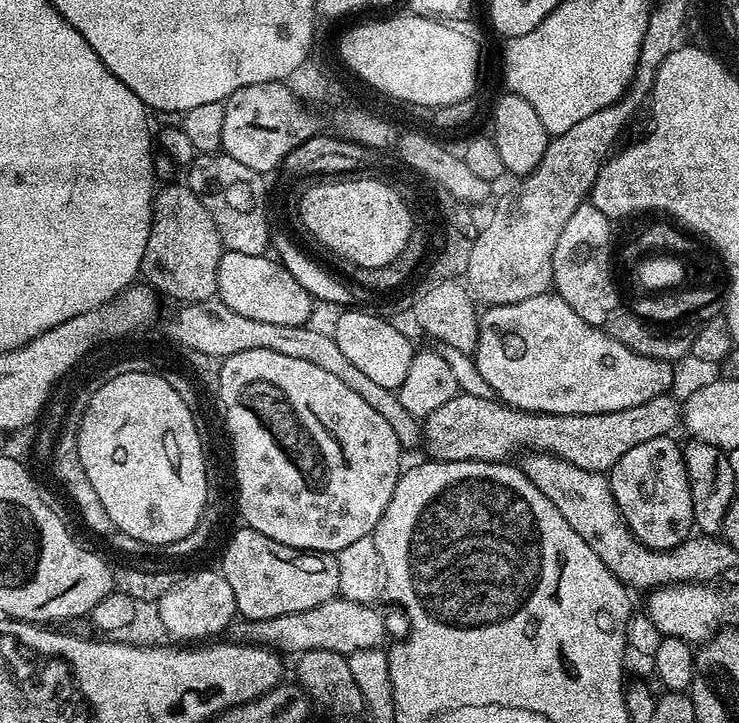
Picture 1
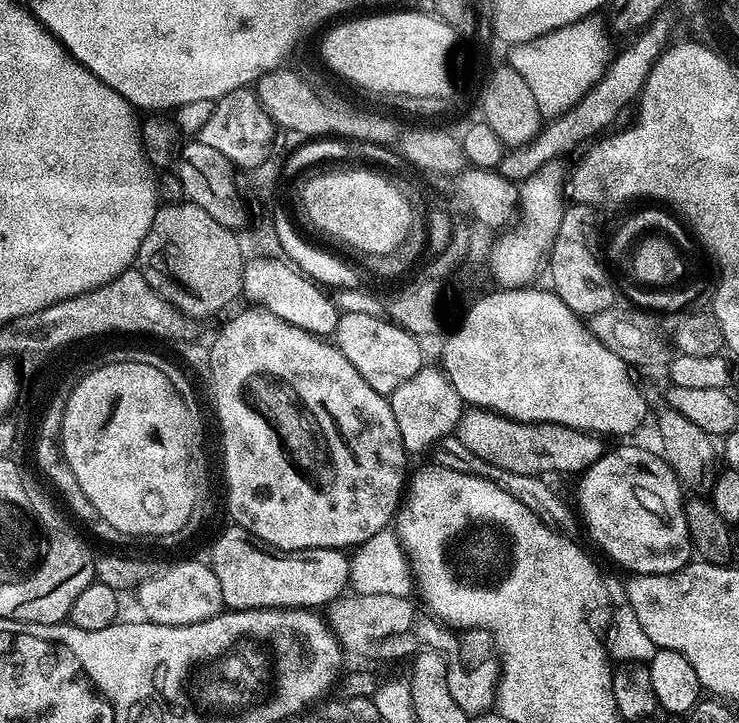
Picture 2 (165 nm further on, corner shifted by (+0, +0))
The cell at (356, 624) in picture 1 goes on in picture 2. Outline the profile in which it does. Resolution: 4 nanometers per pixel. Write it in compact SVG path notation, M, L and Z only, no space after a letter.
M345 594L327 605L326 618L341 647L347 653L353 652L364 660L404 660L407 656L412 658L417 654L429 653L432 643L437 639L435 636L438 636L435 617L425 611L419 603L416 605L413 600L407 596L395 597L389 594Z

